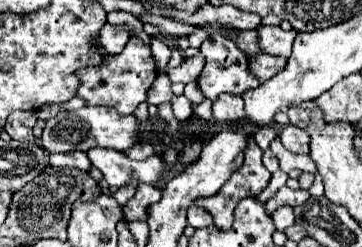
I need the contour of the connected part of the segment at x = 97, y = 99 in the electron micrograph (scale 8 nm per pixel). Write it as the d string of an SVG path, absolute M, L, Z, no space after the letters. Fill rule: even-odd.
M131 38L121 54L109 56L99 68L83 68L77 72L77 76L81 80L77 96L87 100L87 104L91 106L111 106L121 116L127 116L133 114L133 110L141 102L147 100L147 90L157 78L157 70L151 56L151 48L139 38Z

